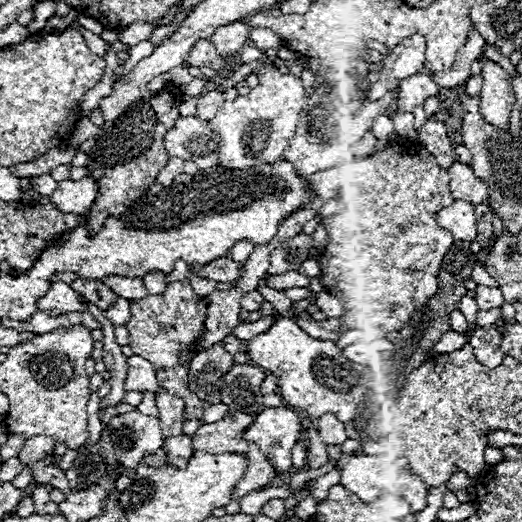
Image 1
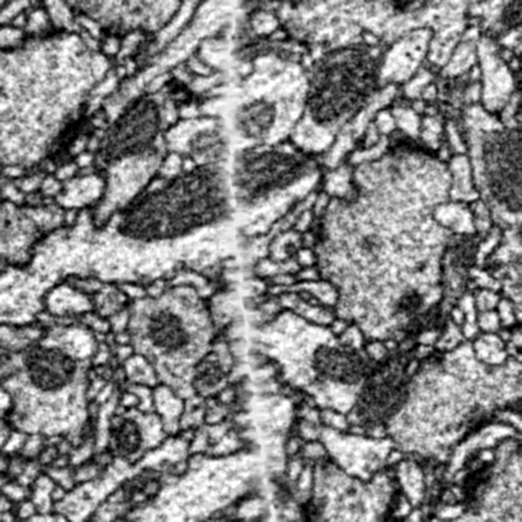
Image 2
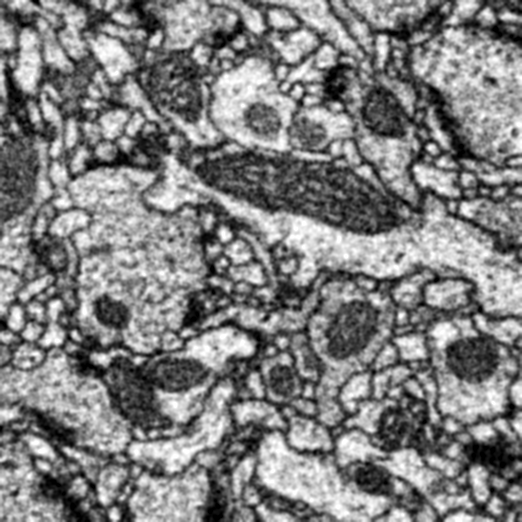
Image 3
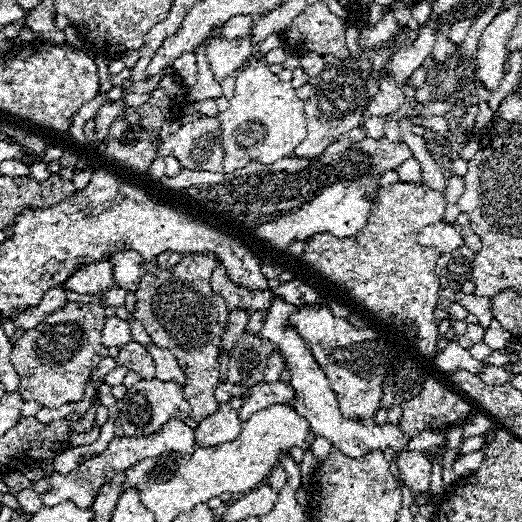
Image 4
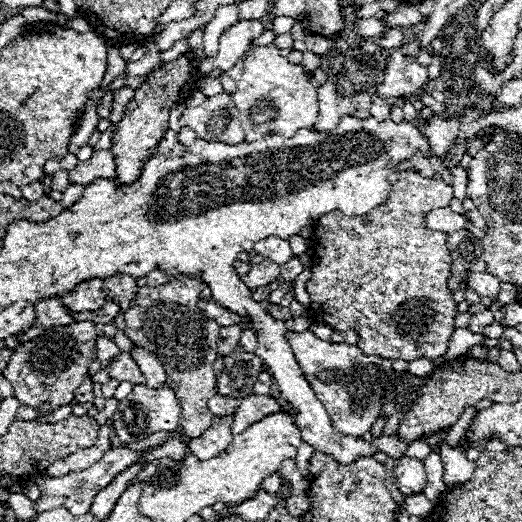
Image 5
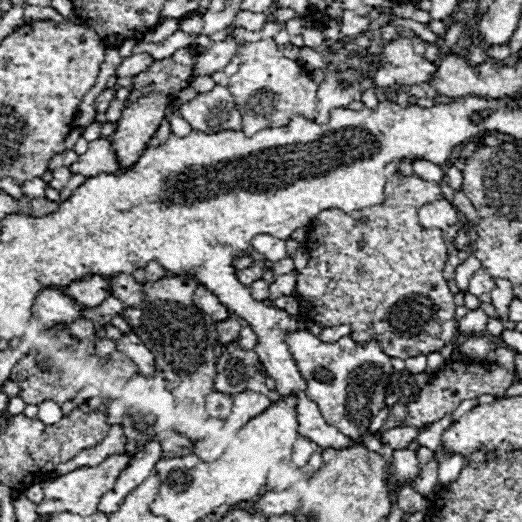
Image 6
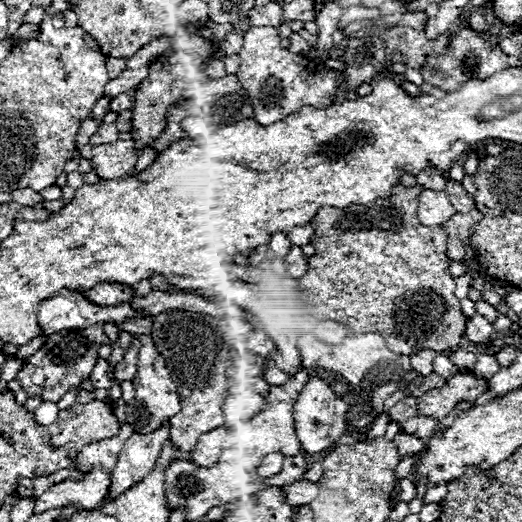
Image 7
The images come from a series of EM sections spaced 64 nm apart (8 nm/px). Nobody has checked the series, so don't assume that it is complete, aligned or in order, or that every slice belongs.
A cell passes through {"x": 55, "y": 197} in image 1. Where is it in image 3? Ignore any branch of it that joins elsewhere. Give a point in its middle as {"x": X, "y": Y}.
{"x": 444, "y": 183}

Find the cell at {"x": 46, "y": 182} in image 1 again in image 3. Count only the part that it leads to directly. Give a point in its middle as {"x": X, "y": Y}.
{"x": 466, "y": 179}

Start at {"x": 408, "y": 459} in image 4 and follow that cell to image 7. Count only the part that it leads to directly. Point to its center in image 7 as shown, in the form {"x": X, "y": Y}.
{"x": 407, "y": 445}

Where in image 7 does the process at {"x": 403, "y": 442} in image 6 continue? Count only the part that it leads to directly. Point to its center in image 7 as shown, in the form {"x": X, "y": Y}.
{"x": 421, "y": 428}

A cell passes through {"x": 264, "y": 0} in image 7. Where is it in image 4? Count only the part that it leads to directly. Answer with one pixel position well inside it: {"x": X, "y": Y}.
{"x": 241, "y": 27}

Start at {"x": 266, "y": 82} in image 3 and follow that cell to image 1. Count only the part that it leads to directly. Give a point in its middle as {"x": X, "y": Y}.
{"x": 255, "y": 130}

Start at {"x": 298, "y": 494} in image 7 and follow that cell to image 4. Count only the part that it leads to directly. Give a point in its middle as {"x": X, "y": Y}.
{"x": 256, "y": 503}

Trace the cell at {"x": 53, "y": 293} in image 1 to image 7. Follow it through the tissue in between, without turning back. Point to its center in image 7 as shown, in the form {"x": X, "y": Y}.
{"x": 109, "y": 294}

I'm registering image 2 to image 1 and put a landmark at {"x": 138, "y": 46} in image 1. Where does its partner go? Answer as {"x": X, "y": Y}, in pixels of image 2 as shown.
{"x": 138, "y": 48}

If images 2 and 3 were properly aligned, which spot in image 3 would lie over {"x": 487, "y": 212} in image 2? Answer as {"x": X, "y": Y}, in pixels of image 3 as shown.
{"x": 34, "y": 219}

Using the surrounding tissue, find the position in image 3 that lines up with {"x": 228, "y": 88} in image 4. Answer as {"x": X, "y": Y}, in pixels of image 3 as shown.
{"x": 284, "y": 72}

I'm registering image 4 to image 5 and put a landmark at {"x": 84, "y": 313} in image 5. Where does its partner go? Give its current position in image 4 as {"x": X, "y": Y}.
{"x": 94, "y": 296}

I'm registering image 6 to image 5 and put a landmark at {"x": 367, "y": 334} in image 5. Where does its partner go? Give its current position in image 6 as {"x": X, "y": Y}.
{"x": 363, "y": 331}

